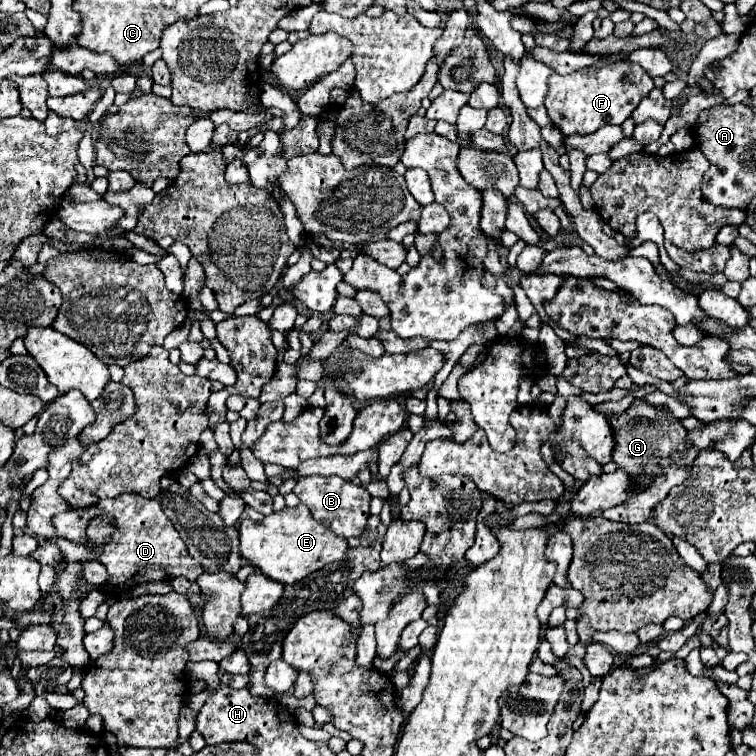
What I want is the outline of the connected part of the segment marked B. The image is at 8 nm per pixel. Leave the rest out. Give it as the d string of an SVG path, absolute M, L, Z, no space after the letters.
M307 476L297 480L297 486L293 492L311 510L313 518L327 524L337 536L351 538L363 532L369 518L369 502L371 502L371 494L363 486L355 486L353 482L347 482L339 476L331 476L331 478Z

